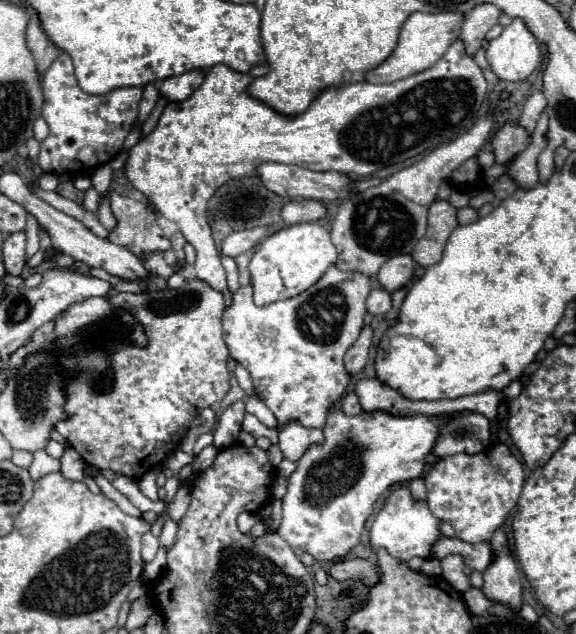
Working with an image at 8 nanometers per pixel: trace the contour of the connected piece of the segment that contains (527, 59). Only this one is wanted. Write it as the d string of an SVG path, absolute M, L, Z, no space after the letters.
M516 18L504 32L490 40L486 50L488 64L500 80L516 82L528 78L540 64L540 44L526 24Z

